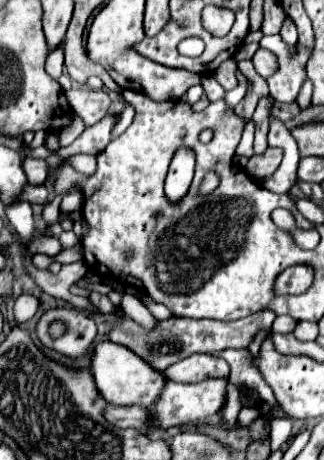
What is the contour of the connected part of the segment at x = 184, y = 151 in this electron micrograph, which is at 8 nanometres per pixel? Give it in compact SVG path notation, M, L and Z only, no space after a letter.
M180 148L166 176L166 196L170 202L180 202L186 196L192 176L194 176L194 154L188 148Z

